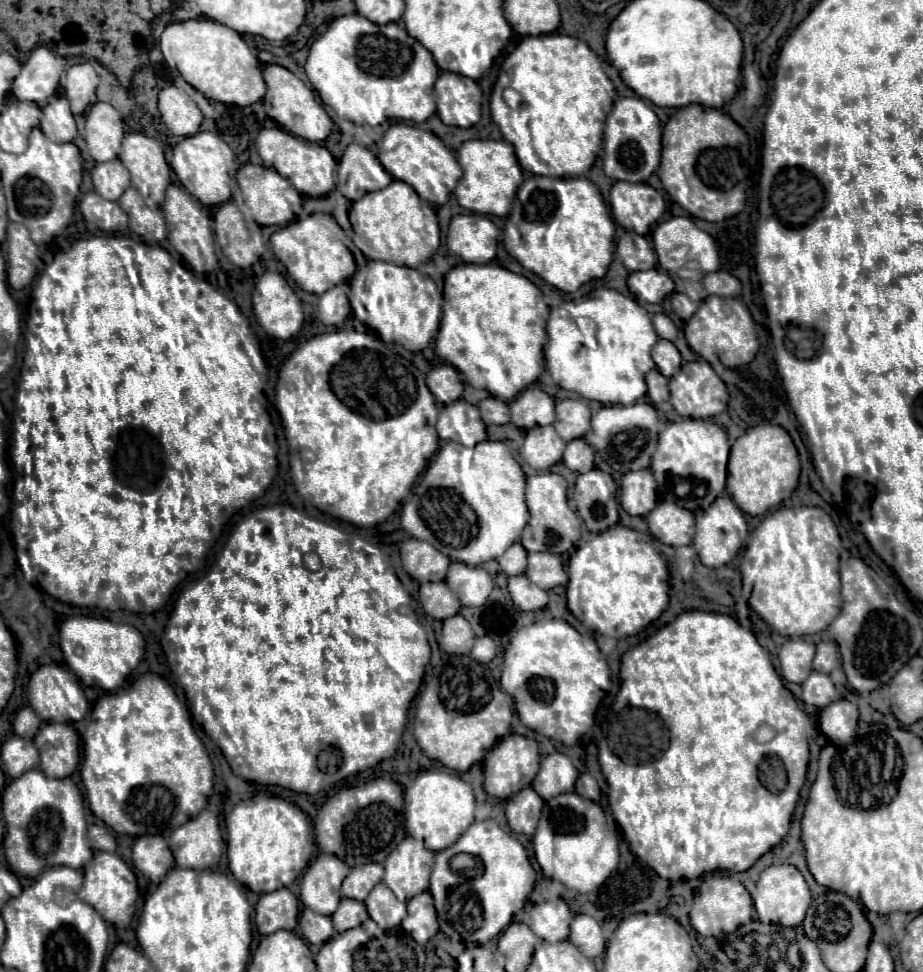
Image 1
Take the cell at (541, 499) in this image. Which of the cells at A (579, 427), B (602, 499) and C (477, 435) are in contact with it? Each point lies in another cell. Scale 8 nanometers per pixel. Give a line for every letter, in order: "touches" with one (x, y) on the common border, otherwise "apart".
A: apart
B: touches (572, 504)
C: apart

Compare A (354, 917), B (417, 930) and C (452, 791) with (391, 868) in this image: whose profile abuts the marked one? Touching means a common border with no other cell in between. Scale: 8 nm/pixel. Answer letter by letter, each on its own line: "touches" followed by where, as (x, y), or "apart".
A: apart
B: touches (416, 894)
C: touches (420, 841)

